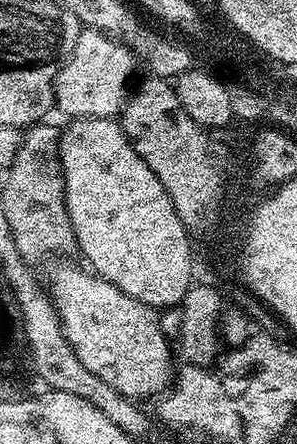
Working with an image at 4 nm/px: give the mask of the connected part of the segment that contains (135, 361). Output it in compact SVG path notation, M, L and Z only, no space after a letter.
M58 267L48 282L68 345L72 345L76 357L84 361L84 369L96 373L100 381L108 381L116 393L124 393L124 397L135 401L161 396L176 374L176 362L171 340L162 332L159 312L128 297L128 293L106 279L86 271L78 267Z

